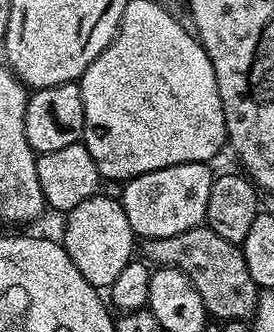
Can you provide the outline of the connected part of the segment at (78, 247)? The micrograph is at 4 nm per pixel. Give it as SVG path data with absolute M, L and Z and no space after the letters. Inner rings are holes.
M98 192L90 200L82 200L78 208L67 211L64 222L62 245L74 260L74 268L86 276L86 280L97 288L109 288L121 275L128 262L133 261L132 241L134 235L130 220L126 220L123 201L115 202Z

